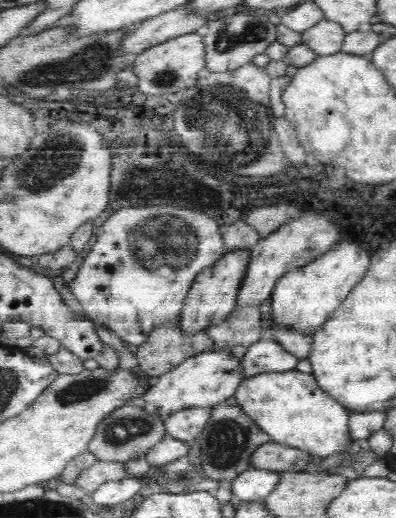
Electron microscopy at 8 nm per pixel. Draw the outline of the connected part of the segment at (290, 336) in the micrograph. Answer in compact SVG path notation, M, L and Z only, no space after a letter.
M274 312L268 313L270 337L283 345L290 353L296 354L300 359L306 358L313 342L313 334L302 332L292 324L284 324L274 320Z

